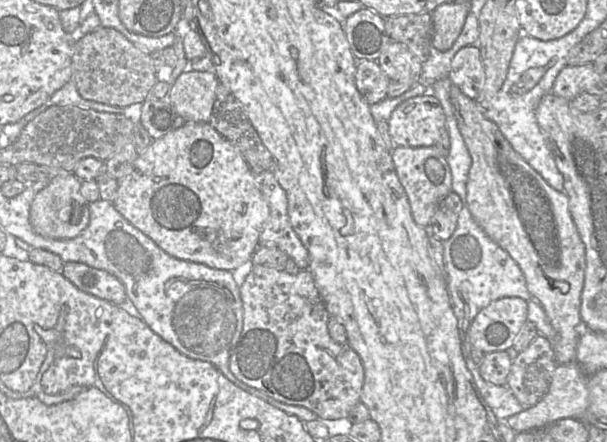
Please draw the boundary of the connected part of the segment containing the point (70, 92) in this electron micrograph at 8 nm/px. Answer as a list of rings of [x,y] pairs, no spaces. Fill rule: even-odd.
[[[70,80],[61,89],[57,90],[42,106],[25,115],[20,121],[24,121],[24,124],[27,124],[52,106],[67,105],[73,105],[84,109],[92,109],[98,112],[124,114],[123,108],[89,101],[82,98],[76,88],[74,81]]]

